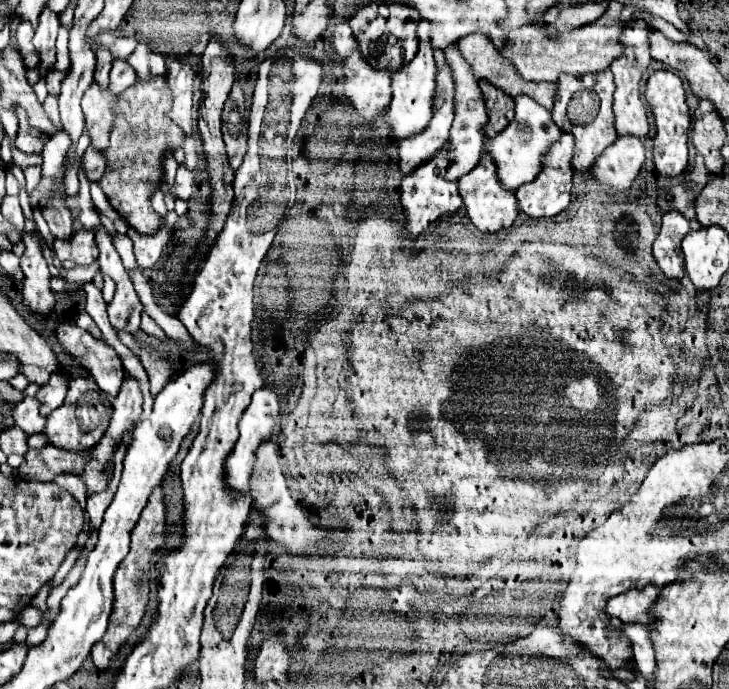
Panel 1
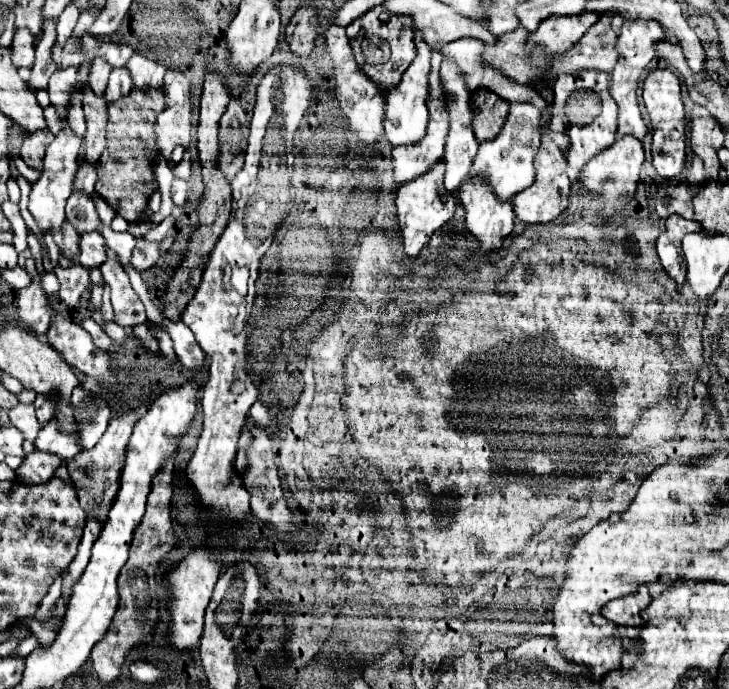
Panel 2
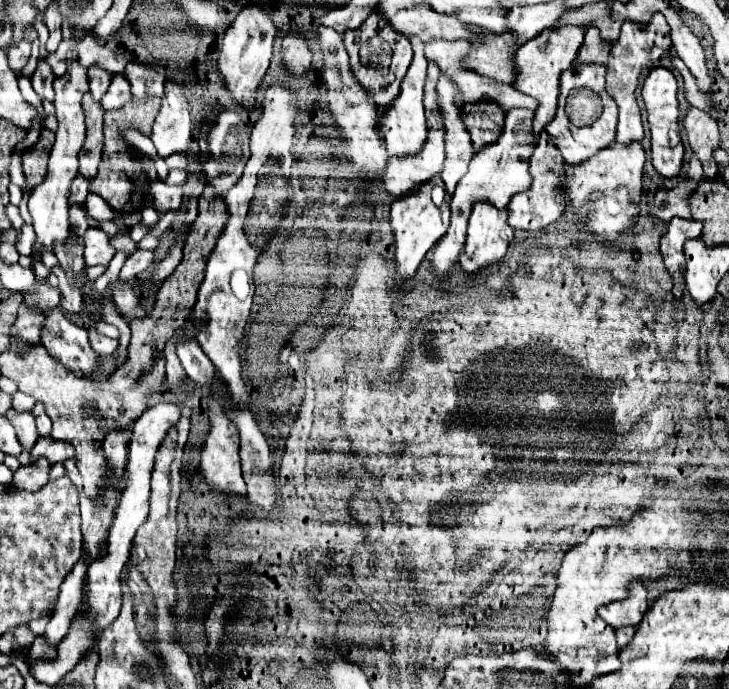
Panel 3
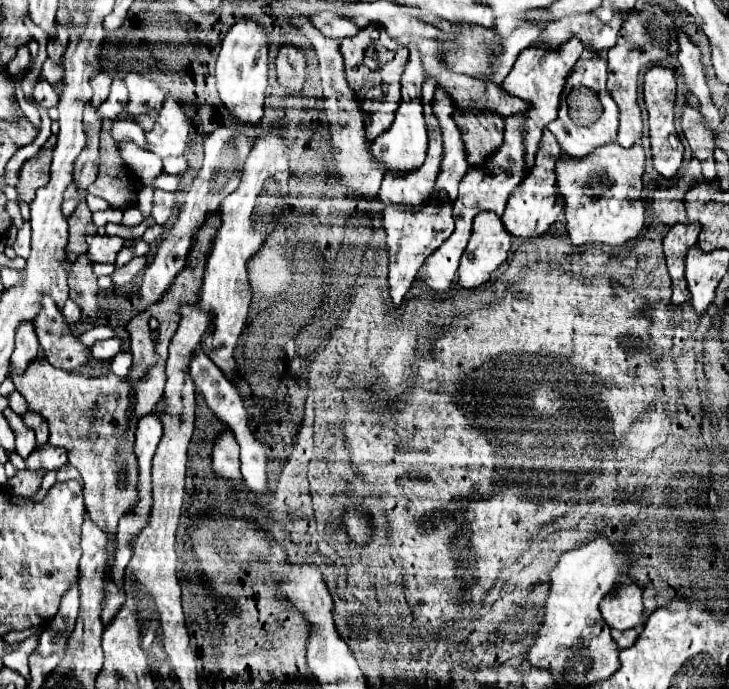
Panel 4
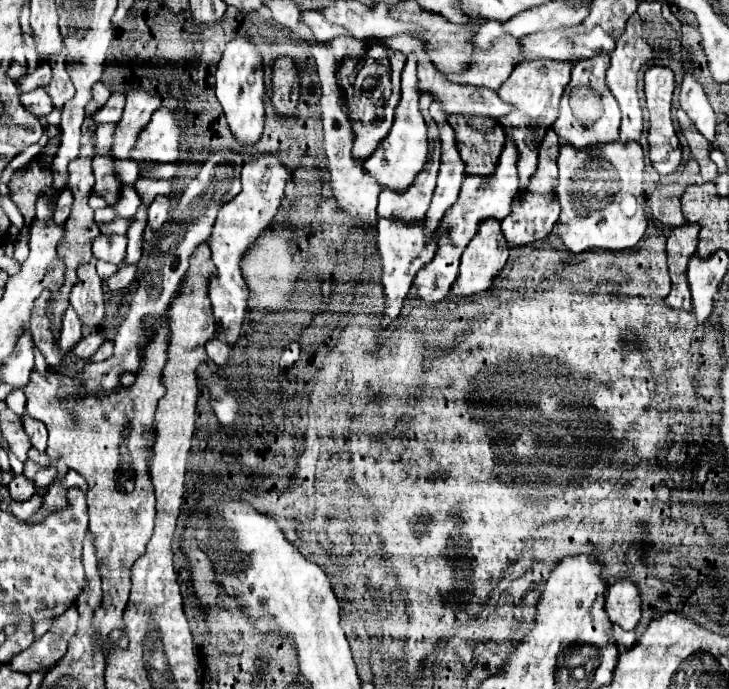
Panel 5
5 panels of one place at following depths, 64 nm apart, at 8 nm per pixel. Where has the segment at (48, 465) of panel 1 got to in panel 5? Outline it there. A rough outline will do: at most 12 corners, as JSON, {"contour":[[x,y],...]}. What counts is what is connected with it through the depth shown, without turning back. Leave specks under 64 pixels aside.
{"contour":[[24,474],[14,476],[8,490],[14,500],[28,500],[36,492]]}

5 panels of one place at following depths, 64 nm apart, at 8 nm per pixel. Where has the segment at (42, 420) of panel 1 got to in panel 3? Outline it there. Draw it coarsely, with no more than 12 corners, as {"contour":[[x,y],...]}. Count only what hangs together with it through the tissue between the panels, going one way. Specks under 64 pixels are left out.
{"contour":[[8,410],[20,444],[30,450],[38,440],[32,412]]}

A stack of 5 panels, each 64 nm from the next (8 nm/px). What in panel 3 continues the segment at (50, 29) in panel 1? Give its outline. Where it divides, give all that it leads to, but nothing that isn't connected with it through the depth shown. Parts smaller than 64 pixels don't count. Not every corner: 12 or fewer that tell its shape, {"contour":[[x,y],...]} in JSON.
{"contour":[[38,60],[32,88],[40,98],[54,100],[54,74],[46,60]]}

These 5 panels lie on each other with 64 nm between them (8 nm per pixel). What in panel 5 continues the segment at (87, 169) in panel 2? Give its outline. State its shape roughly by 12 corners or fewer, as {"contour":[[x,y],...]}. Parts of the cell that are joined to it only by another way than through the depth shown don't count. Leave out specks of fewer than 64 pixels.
{"contour":[[70,188],[62,190],[56,200],[54,220],[64,224],[72,210]]}

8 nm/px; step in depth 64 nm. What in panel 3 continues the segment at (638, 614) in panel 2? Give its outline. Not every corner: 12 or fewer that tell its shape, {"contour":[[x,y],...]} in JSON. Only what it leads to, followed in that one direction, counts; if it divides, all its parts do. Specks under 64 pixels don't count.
{"contour":[[630,584],[624,600],[598,608],[614,628],[638,626],[648,610],[648,590]]}

